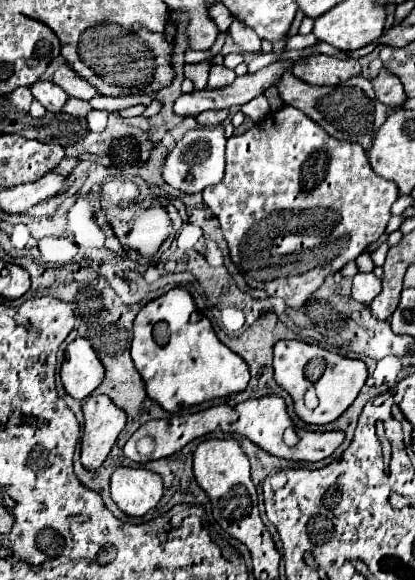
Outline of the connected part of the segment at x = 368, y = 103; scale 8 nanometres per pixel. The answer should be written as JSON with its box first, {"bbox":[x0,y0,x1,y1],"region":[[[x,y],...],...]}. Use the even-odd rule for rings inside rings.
{"bbox":[277,71,389,149],"region":[[[285,71],[283,79],[279,79],[277,83],[277,89],[279,89],[281,99],[287,105],[293,105],[299,111],[303,111],[307,117],[319,123],[329,135],[351,141],[351,143],[359,143],[365,149],[369,149],[371,135],[379,131],[381,123],[387,119],[387,113],[389,113],[389,109],[383,103],[379,103],[379,99],[375,97],[371,81],[363,77],[351,77],[333,87],[315,87],[315,85],[295,79],[295,75]]]}

